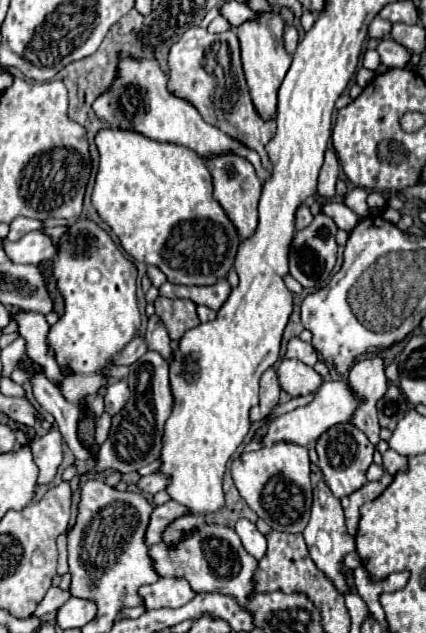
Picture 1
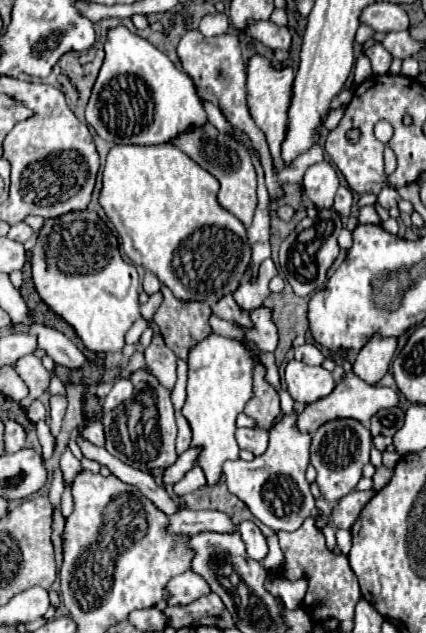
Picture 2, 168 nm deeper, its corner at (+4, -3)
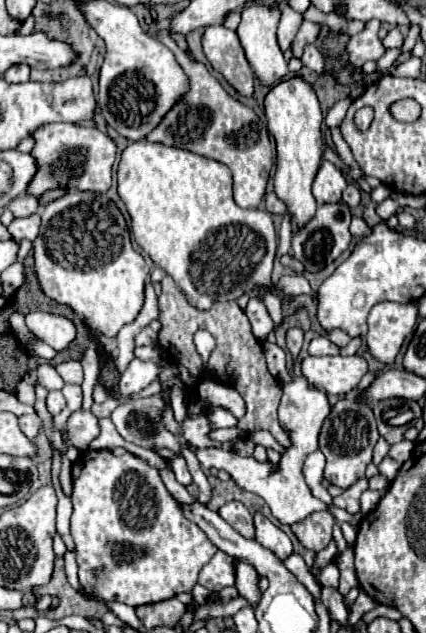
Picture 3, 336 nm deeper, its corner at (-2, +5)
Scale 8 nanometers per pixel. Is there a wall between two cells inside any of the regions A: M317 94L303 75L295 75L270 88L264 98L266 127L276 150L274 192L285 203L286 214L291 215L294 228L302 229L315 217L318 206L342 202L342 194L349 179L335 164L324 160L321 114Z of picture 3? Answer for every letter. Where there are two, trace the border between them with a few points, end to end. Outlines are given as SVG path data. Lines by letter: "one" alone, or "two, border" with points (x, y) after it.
A: two, border (324, 160), (320, 164), (311, 186), (312, 195), (318, 205)

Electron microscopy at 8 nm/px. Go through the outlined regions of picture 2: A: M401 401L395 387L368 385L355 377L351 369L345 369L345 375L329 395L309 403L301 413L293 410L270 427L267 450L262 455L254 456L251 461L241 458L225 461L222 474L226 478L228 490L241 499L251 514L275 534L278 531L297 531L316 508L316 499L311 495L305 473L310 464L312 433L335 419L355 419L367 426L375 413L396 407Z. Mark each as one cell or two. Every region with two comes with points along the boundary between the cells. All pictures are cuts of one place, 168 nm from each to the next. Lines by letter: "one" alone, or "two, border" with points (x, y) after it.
A: two, border (298, 413), (295, 416), (295, 425), (301, 431), (311, 434)

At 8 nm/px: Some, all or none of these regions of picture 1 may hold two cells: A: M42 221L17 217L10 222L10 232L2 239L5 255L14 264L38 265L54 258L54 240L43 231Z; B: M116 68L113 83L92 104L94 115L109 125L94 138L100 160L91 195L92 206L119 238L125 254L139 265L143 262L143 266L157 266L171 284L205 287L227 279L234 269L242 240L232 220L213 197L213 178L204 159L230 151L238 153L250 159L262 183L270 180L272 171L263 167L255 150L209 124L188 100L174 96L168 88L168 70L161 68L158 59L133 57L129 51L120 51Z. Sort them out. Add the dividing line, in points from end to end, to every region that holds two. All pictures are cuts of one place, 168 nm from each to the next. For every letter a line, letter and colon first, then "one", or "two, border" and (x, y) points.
A: two, border (41, 229), (29, 231), (13, 240), (6, 237)
B: two, border (109, 127), (134, 130), (157, 141), (182, 144), (204, 158)

